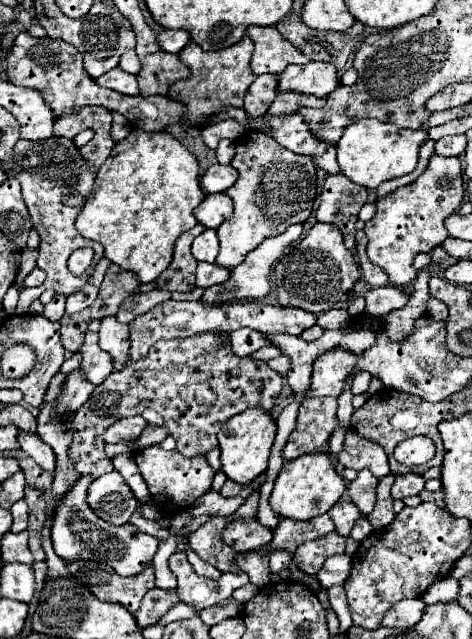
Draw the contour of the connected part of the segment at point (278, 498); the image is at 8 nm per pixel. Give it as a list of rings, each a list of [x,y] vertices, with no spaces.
[[[326,452],[302,454],[294,460],[284,462],[284,466],[276,478],[272,496],[270,496],[270,506],[274,508],[274,512],[278,512],[284,518],[310,520],[310,518],[316,518],[316,516],[328,512],[340,500],[344,490],[346,490],[346,482],[336,472],[334,462],[330,460],[330,454],[326,454]]]

